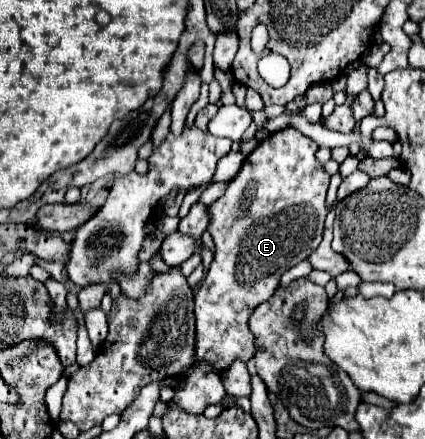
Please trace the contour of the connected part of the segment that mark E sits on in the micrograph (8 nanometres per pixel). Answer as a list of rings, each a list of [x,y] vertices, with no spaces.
[[[285,128],[273,132],[269,138],[259,142],[259,146],[245,158],[239,174],[229,182],[227,192],[209,206],[211,224],[209,232],[215,242],[215,258],[207,276],[203,278],[195,294],[195,318],[197,318],[197,360],[207,360],[219,372],[227,370],[235,358],[247,362],[253,354],[253,334],[247,320],[253,308],[273,296],[279,286],[279,278],[309,258],[309,254],[319,246],[323,238],[323,224],[327,216],[327,188],[329,176],[321,164],[315,160],[319,146],[295,128]]]

